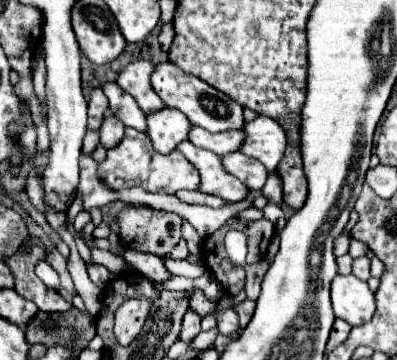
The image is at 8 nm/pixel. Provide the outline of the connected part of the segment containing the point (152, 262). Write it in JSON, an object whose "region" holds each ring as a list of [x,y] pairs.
{"region":[[[126,249],[124,253],[126,261],[138,269],[142,275],[146,275],[150,281],[168,281],[172,277],[172,273],[162,265],[162,259],[160,257],[154,257],[154,255],[144,255],[144,253],[138,253],[134,249]]]}

